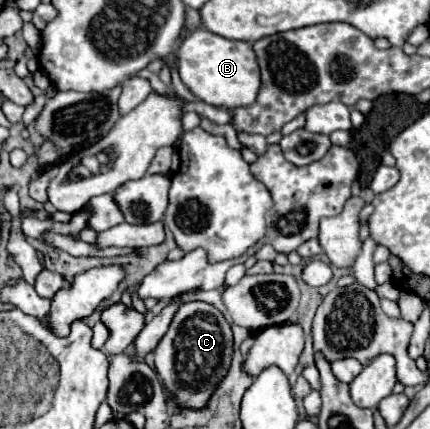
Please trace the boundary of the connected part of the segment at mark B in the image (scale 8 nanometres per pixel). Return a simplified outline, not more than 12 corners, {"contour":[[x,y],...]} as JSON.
{"contour":[[195,28],[177,50],[183,84],[219,108],[249,106],[249,42]]}

